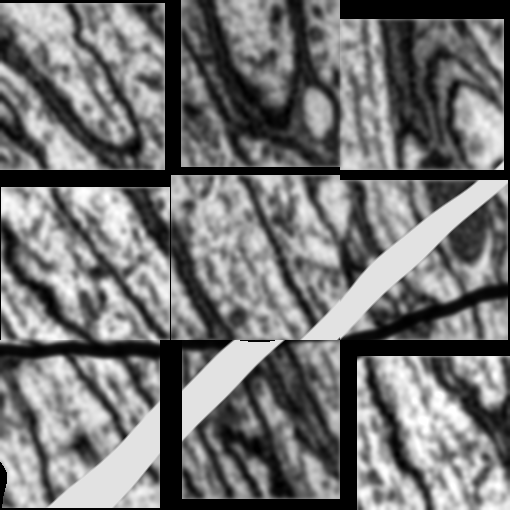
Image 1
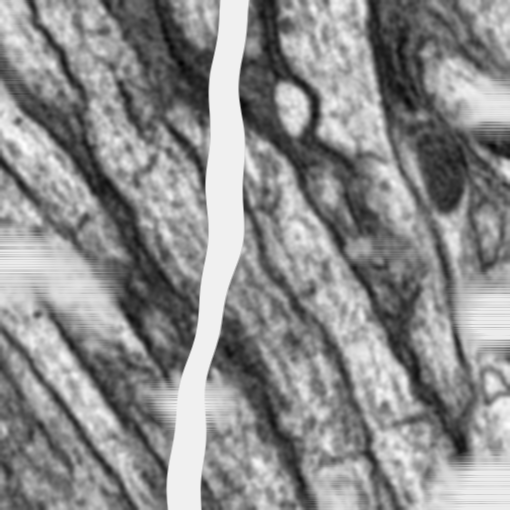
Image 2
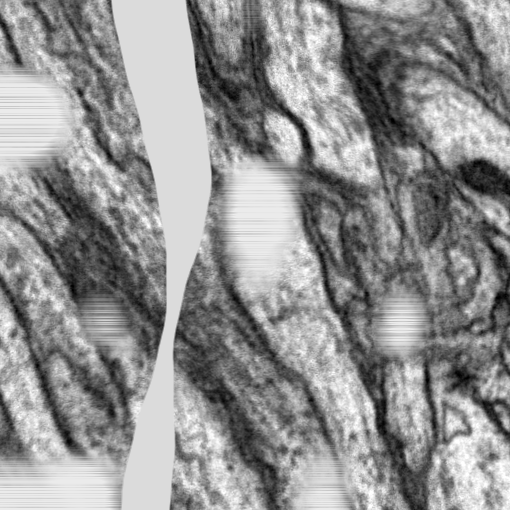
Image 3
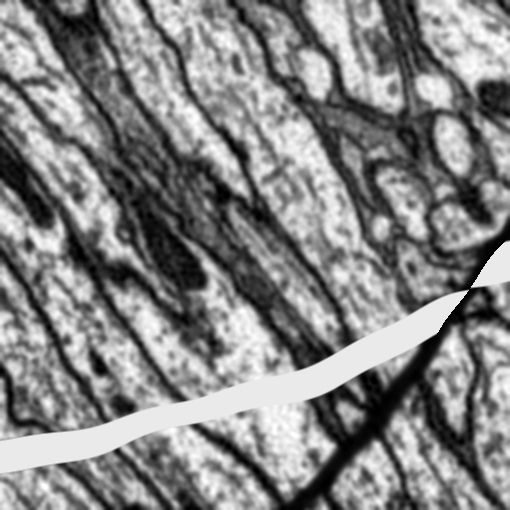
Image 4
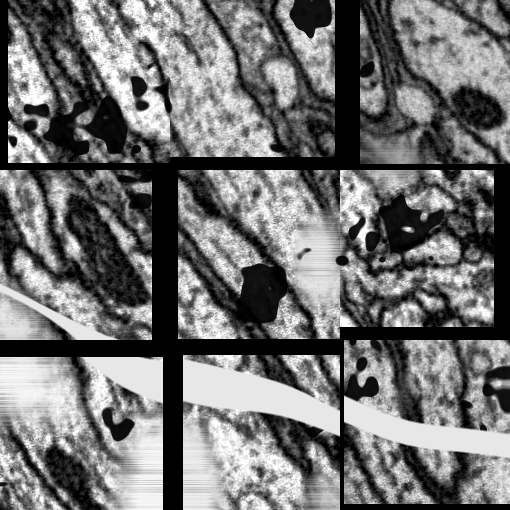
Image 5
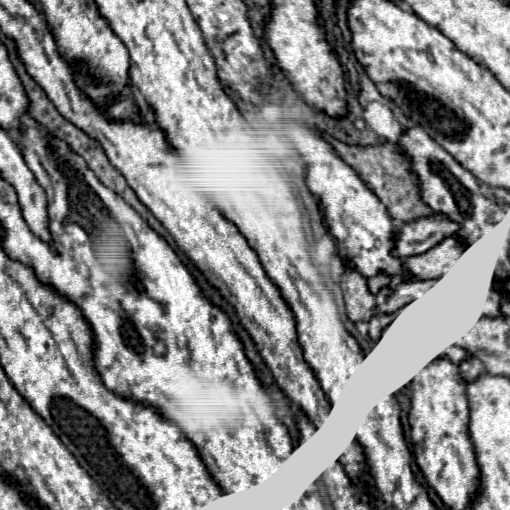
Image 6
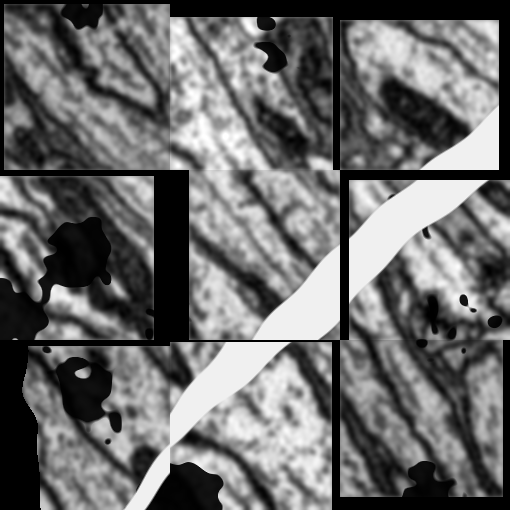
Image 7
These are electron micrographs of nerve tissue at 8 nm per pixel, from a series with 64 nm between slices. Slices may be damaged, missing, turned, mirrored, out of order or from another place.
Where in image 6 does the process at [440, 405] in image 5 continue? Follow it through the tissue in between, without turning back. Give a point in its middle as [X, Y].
[438, 416]

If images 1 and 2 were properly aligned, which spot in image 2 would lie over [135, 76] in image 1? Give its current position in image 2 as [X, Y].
[90, 57]

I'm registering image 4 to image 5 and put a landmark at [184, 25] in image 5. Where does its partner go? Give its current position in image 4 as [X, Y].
[212, 8]

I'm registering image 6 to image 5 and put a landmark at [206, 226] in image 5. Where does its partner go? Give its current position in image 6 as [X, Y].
[180, 212]

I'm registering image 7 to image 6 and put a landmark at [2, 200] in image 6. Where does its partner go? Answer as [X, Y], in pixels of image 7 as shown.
[33, 259]

